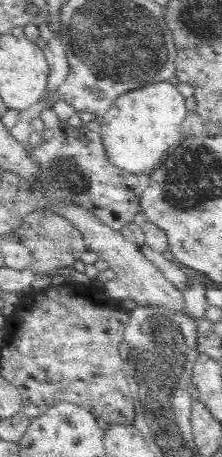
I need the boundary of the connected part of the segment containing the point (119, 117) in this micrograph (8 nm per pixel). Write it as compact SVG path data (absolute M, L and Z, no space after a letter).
M162 81L120 94L108 112L102 114L100 131L108 158L116 167L152 174L168 154L184 142L184 122L188 118L186 97L174 84Z

